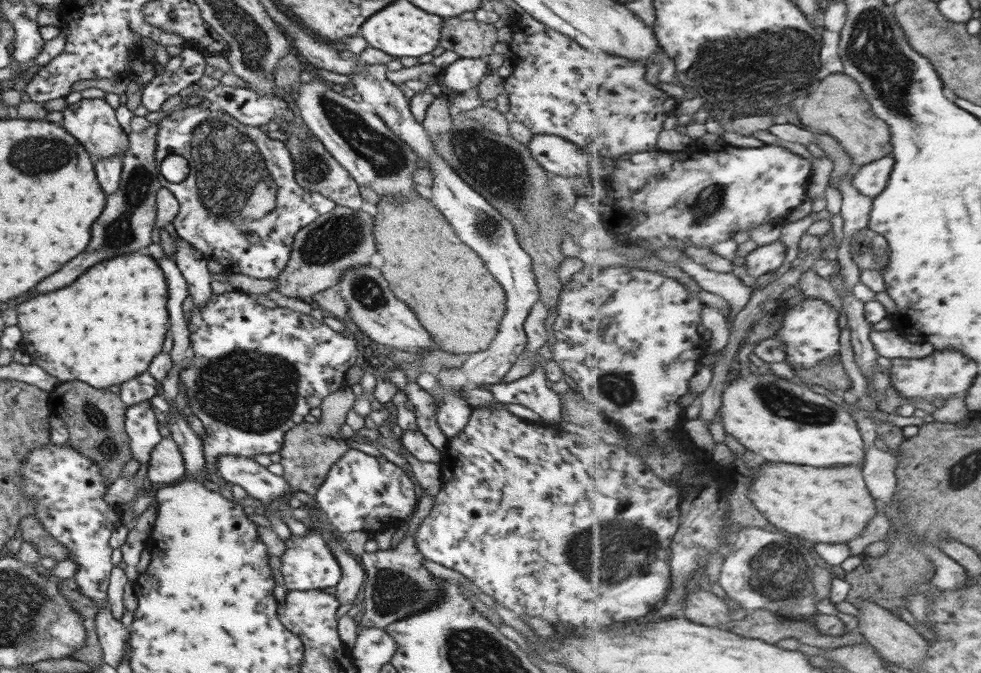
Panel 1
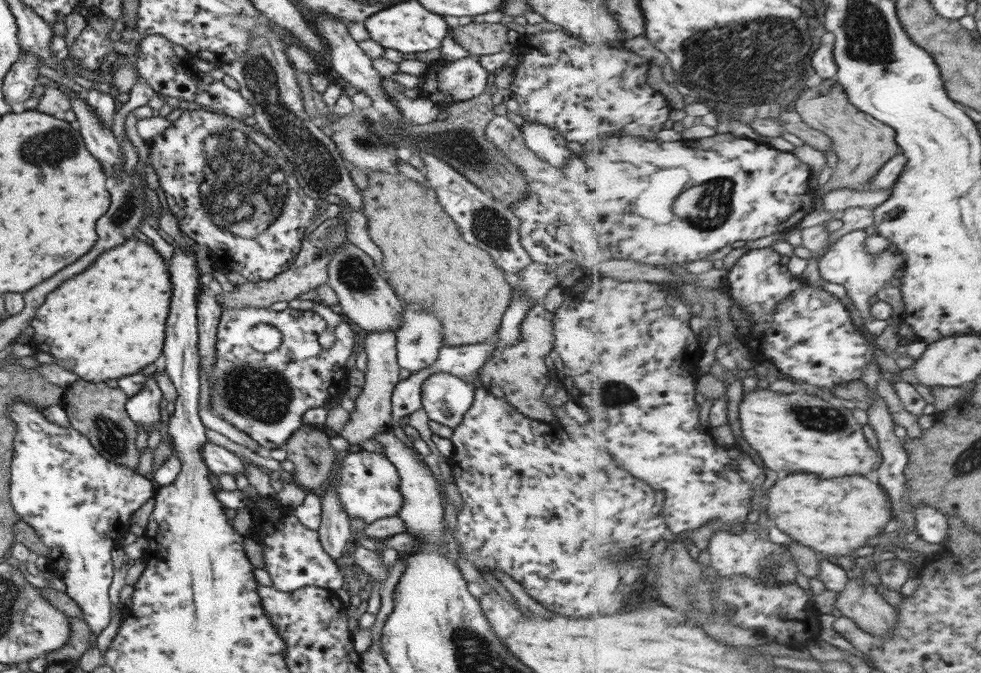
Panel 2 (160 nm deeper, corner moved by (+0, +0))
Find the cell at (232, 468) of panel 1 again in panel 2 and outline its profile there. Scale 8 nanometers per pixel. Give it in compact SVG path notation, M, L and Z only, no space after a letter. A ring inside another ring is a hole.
M205 441L200 446L202 461L210 472L216 475L234 474L242 472L244 474L244 461L235 454L227 451L221 446L217 446L210 441Z

